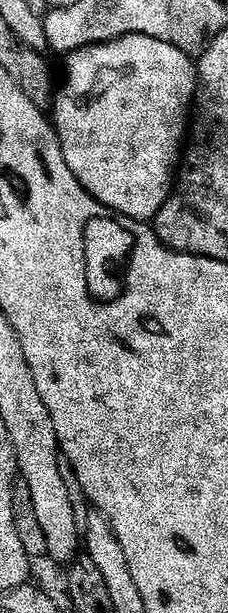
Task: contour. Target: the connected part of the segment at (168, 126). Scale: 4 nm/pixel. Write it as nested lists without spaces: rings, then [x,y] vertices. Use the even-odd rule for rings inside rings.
[[[120,36],[118,40],[109,40],[105,44],[89,44],[77,52],[70,52],[66,60],[69,61],[65,64],[65,81],[62,84],[60,81],[51,101],[51,124],[55,129],[56,142],[60,145],[61,154],[71,174],[93,199],[99,201],[102,206],[118,217],[129,222],[152,221],[167,202],[175,183],[175,169],[179,164],[179,153],[182,151],[183,141],[187,136],[187,121],[190,119],[197,95],[197,65],[194,57],[176,48],[175,45],[169,43],[168,39],[160,40],[150,36]]]

